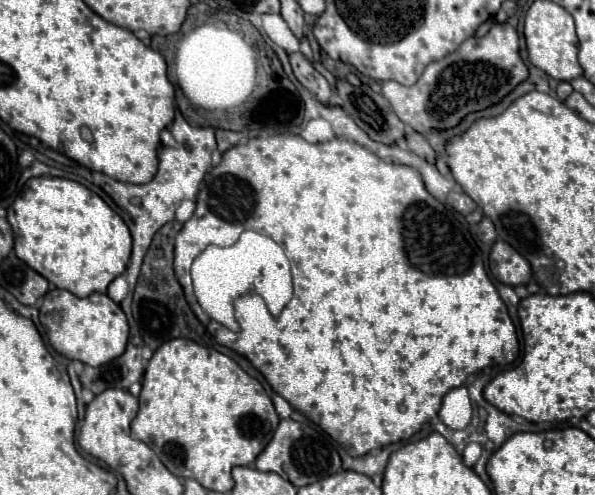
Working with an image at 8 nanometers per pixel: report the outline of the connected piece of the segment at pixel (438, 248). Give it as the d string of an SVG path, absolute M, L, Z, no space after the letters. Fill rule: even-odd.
M275 134L275 136L263 136L263 138L259 136L259 138L241 142L237 146L231 146L229 150L225 150L221 162L207 172L207 178L201 184L201 190L199 190L199 196L197 196L197 208L195 208L193 216L183 224L183 228L175 236L175 276L177 276L179 284L183 286L185 300L193 308L199 322L211 334L215 334L215 340L221 346L227 346L227 348L235 350L237 354L245 356L267 378L267 382L271 384L271 388L279 396L283 396L293 408L303 412L307 418L311 418L311 422L321 426L351 456L363 456L363 454L371 452L373 448L387 446L387 444L393 444L393 442L399 442L399 440L409 440L415 432L421 430L421 426L425 422L429 422L431 418L437 416L443 396L449 390L463 386L467 382L469 374L475 374L477 370L483 370L485 366L491 366L491 364L501 364L501 366L513 364L517 354L519 354L519 342L517 342L515 326L509 318L509 312L507 312L501 296L497 294L493 282L489 280L489 276L485 272L481 250L477 248L475 240L471 238L471 234L467 230L467 224L465 224L465 218L459 214L459 222L457 222L457 214L447 210L439 200L435 200L427 192L427 188L421 180L421 174L415 168L385 162L379 156L375 156L373 152L369 152L367 148L359 146L357 142L349 142L345 138L333 138L329 142L311 144L311 142L305 142L301 136L295 136L295 134L287 134L287 136L285 134ZM243 228L261 232L261 234L273 238L275 242L279 242L283 246L289 262L291 262L295 294L293 294L293 300L285 306L285 310L281 312L279 318L273 318L269 314L261 296L257 296L257 294L241 296L235 304L235 314L237 314L237 320L241 324L241 332L231 332L225 326L219 328L219 324L215 324L201 310L201 306L199 306L195 294L193 294L189 268L191 268L193 260L209 244L217 244L217 246L235 244L239 234L243 232Z

